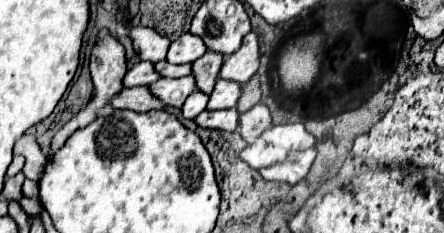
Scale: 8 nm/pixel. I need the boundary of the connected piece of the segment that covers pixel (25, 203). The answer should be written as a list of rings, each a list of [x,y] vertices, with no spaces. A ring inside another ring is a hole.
[[[24,198],[18,200],[18,203],[20,203],[20,206],[24,211],[26,211],[26,213],[28,213],[29,216],[39,214],[43,210],[38,198]]]

